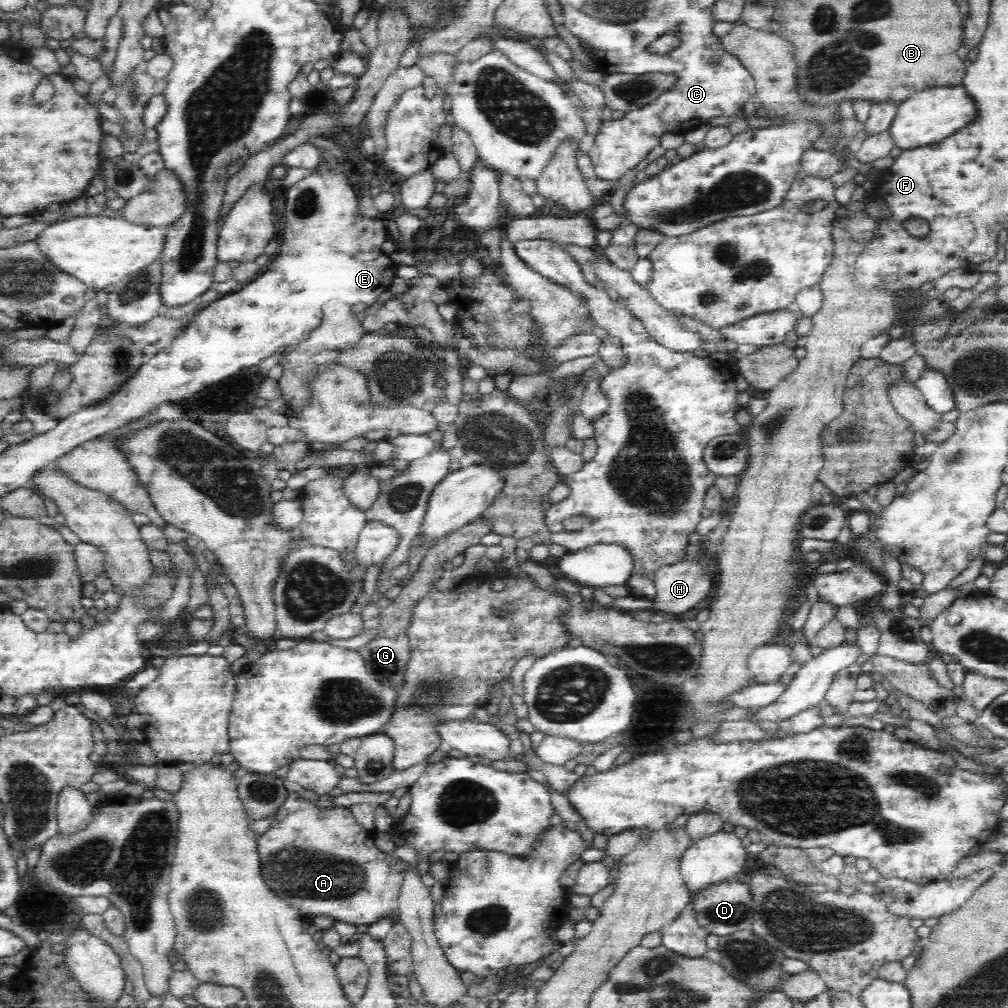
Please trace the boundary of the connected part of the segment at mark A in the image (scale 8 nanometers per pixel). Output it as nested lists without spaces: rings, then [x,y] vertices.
[[[289,792],[284,804],[275,814],[269,829],[258,840],[258,853],[264,880],[282,900],[292,904],[299,913],[309,916],[330,916],[335,921],[348,924],[372,924],[382,916],[396,913],[399,891],[406,861],[381,852],[376,844],[376,831],[360,827],[350,808],[342,806],[323,808]]]

